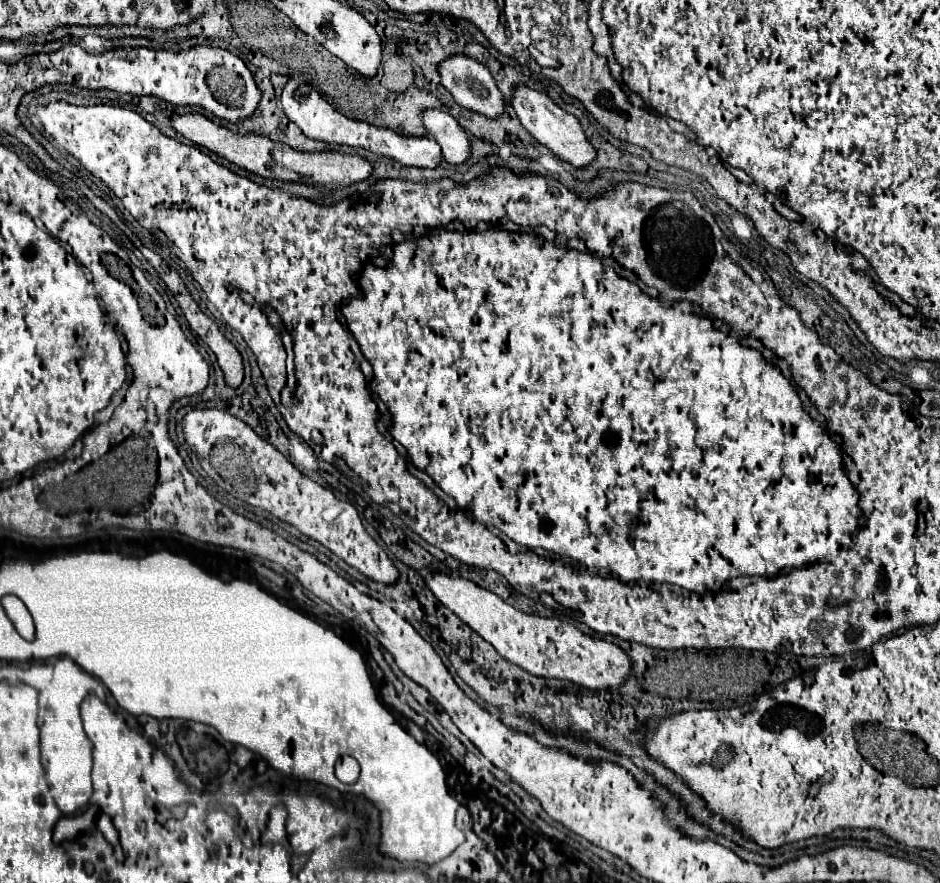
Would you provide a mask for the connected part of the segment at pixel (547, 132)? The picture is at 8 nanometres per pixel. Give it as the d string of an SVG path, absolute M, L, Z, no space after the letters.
M519 86L515 88L515 98L513 98L513 108L521 120L521 124L525 126L525 130L543 146L547 146L555 156L559 156L561 160L569 162L575 168L585 168L591 162L595 162L597 152L595 148L587 142L585 132L579 124L579 120L573 114L567 114L565 110L561 110L547 94L531 90L527 86Z

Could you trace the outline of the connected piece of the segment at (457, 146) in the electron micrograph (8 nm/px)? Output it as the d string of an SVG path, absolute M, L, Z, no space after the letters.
M425 110L423 124L427 132L443 148L443 156L449 164L465 164L471 156L471 140L459 122L441 110Z

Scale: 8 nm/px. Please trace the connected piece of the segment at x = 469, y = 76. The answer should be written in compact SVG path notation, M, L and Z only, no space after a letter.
M455 54L441 64L439 74L441 74L441 82L453 94L453 98L459 106L463 106L471 112L483 114L487 118L499 118L505 112L505 96L497 88L495 78L487 70L487 66L483 66L481 62L465 56L465 54Z

